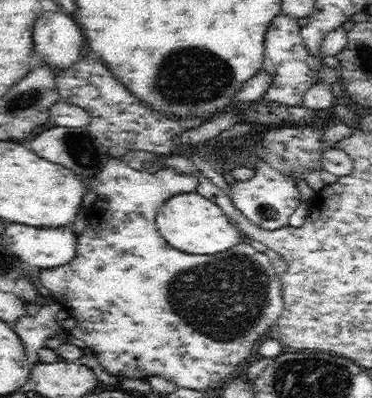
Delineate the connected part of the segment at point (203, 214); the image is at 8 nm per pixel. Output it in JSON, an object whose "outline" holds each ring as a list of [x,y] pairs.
{"outline":[[[197,192],[183,193],[169,199],[156,216],[159,233],[177,249],[187,253],[222,253],[242,240],[239,228],[209,199]]]}

